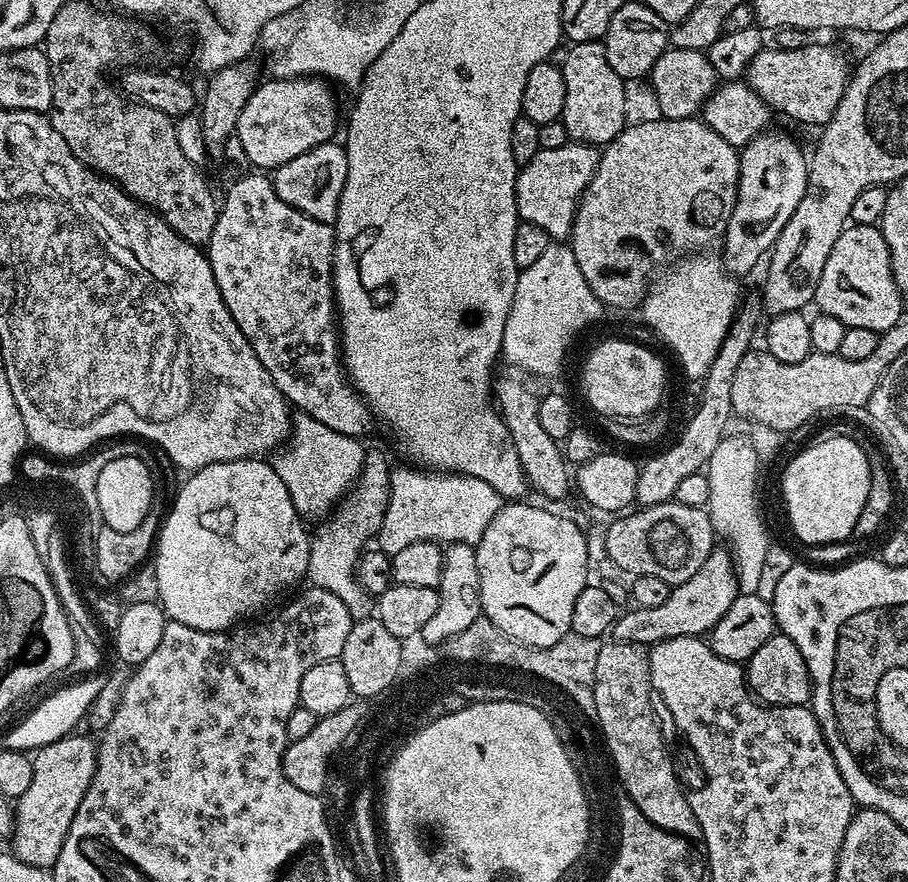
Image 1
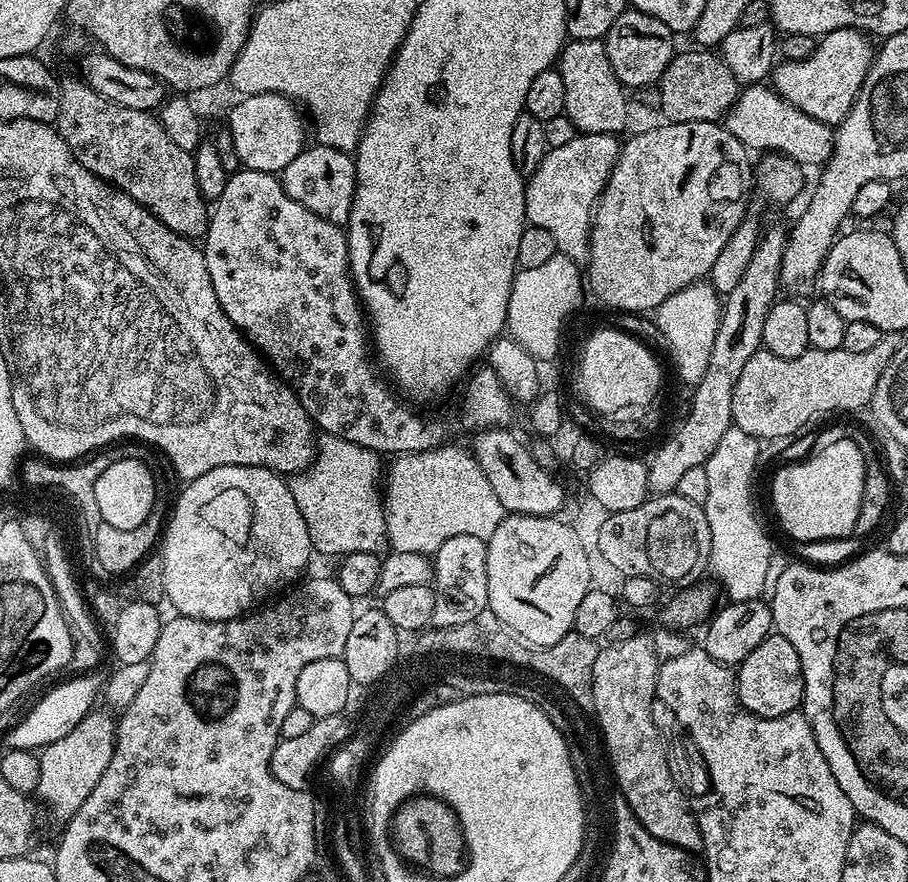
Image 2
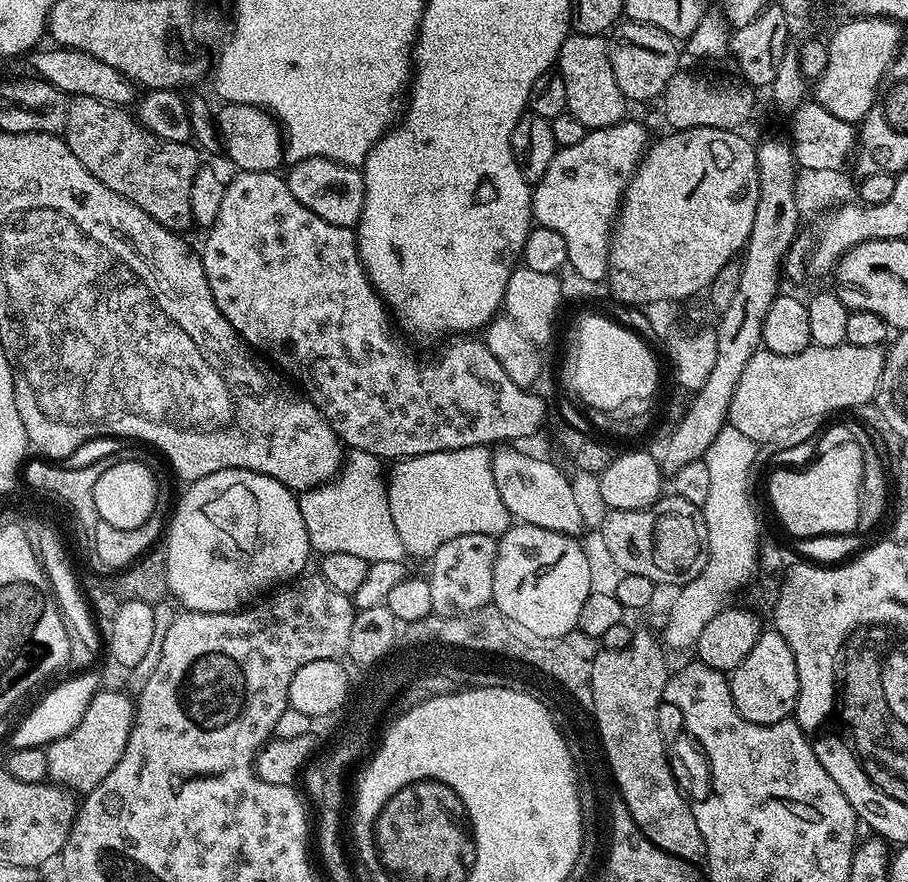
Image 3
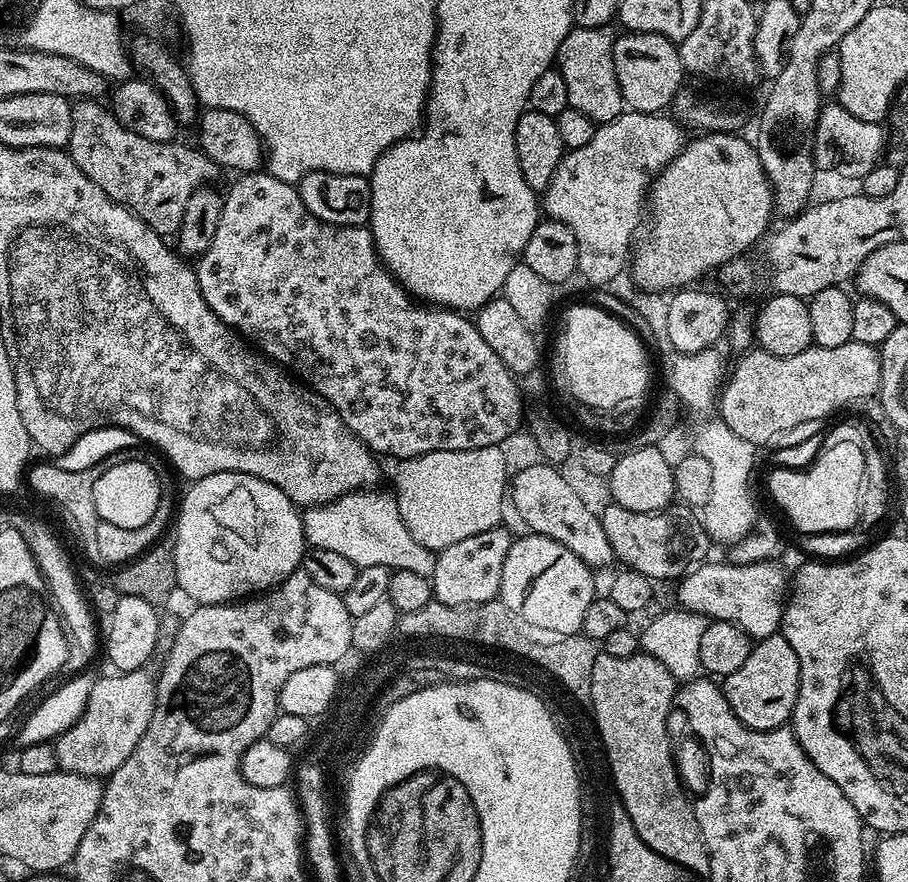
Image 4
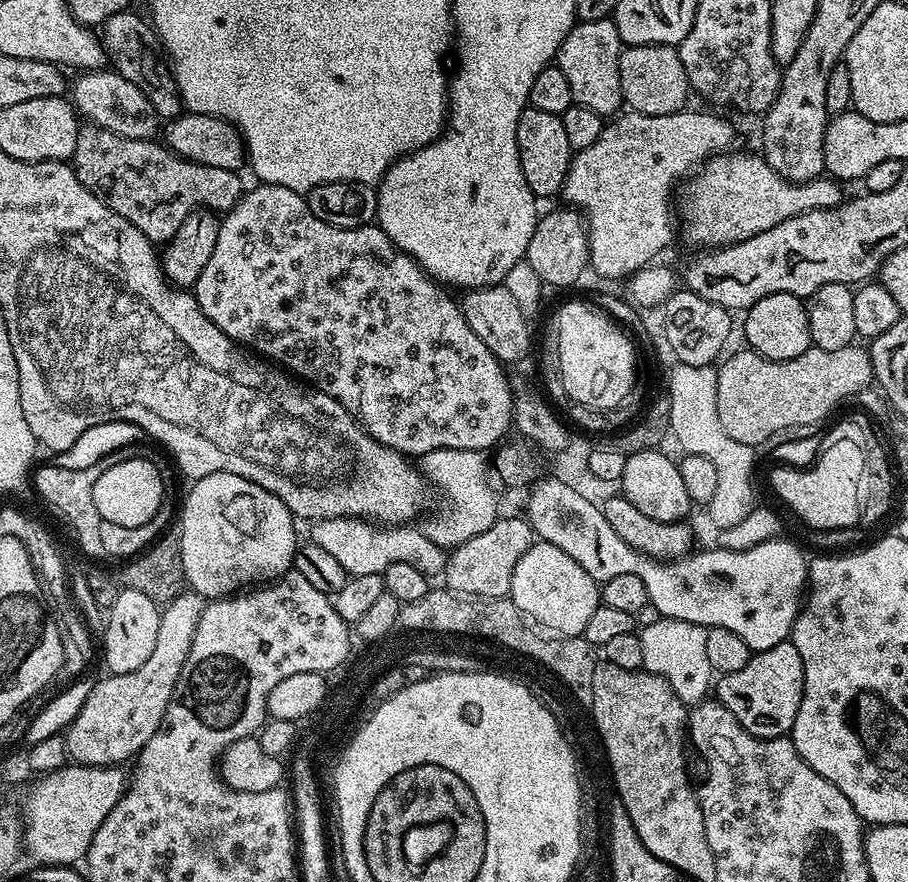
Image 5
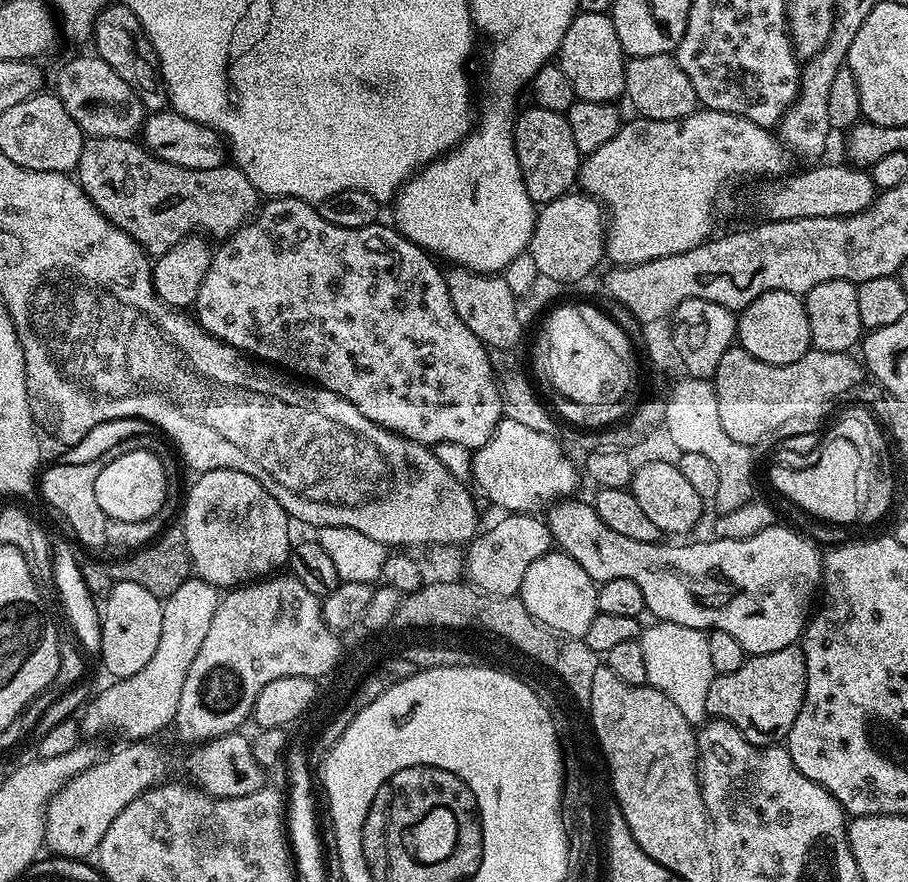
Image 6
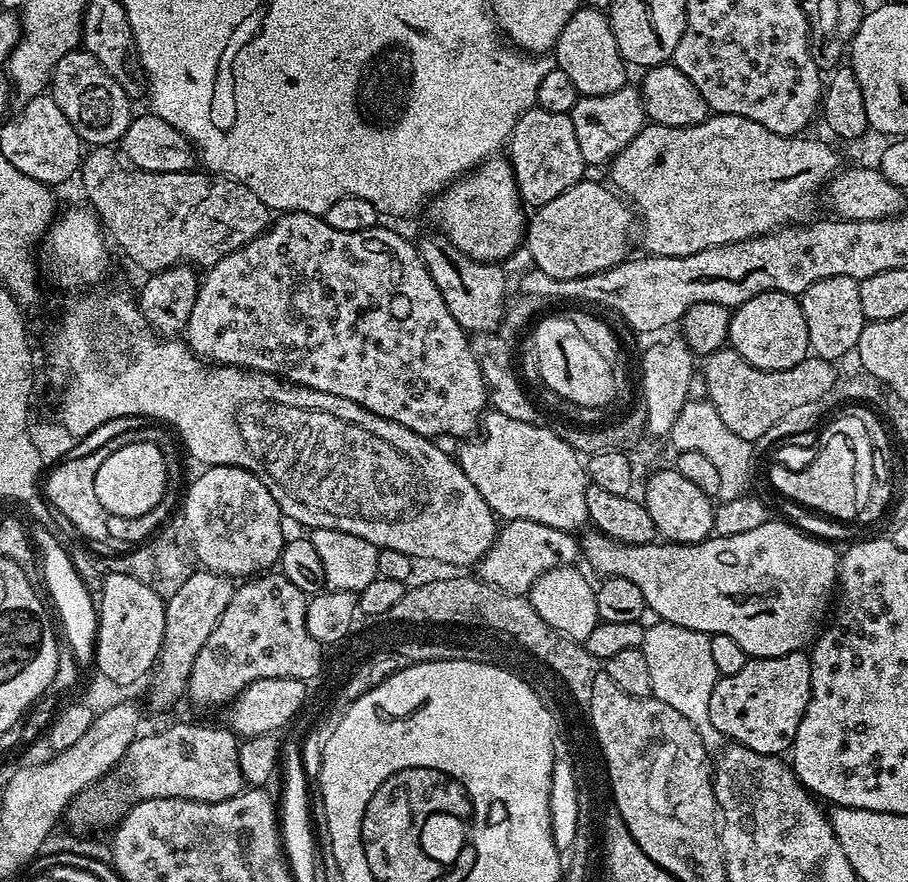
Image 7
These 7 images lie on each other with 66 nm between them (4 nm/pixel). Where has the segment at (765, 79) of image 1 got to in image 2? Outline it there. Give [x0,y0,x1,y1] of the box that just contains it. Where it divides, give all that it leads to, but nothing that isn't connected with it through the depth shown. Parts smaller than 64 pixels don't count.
[770,28,874,126]

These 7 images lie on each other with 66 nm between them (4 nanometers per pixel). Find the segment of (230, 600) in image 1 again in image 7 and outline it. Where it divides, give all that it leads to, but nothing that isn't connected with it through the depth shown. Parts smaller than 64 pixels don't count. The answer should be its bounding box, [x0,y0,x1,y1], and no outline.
[182,466,286,578]

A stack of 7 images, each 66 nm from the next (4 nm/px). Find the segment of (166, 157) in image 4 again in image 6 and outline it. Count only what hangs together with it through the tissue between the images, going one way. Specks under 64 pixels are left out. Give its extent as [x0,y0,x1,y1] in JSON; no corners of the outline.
[78,136,258,258]

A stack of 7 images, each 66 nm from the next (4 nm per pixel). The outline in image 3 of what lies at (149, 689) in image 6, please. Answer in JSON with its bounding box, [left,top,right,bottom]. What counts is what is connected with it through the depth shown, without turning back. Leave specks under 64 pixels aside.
[47,692,136,794]

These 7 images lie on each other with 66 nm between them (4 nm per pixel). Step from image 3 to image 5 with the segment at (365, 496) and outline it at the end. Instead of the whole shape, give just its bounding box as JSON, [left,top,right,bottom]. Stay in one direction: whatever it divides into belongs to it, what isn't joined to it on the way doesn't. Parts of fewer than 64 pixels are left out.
[311,516,448,578]

